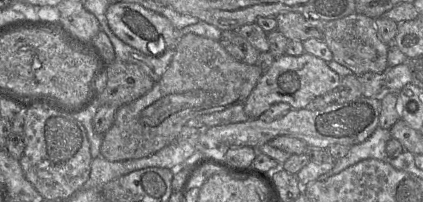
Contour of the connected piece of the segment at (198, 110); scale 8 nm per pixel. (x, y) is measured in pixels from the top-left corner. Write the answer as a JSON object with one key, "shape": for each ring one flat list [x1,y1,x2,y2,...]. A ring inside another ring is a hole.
{"shape":[[188,33,176,43,174,57,153,88,118,108,113,125,103,135,100,156,124,161,152,155,175,141,190,119,244,104,262,75,256,65,233,58,219,41]]}

